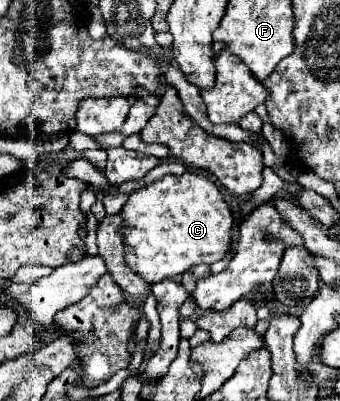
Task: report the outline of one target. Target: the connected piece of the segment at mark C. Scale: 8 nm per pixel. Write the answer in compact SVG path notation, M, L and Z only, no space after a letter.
M185 172L183 176L163 176L131 192L121 216L125 262L149 284L181 276L195 264L213 264L225 258L231 246L233 214L217 184L201 174Z

